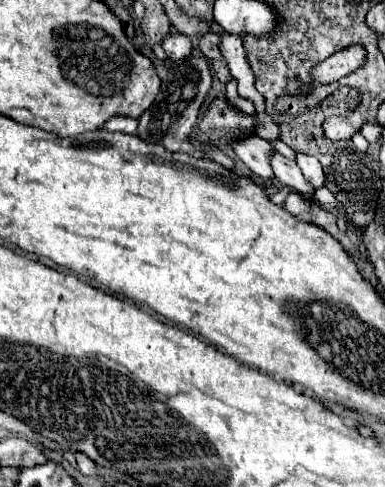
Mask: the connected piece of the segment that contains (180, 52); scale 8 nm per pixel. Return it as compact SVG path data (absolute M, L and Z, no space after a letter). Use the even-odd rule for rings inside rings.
M173 35L173 37L163 39L163 49L165 49L165 53L167 53L169 59L179 61L179 59L183 59L183 57L187 57L191 53L193 45L191 45L189 37L185 37L185 35Z

